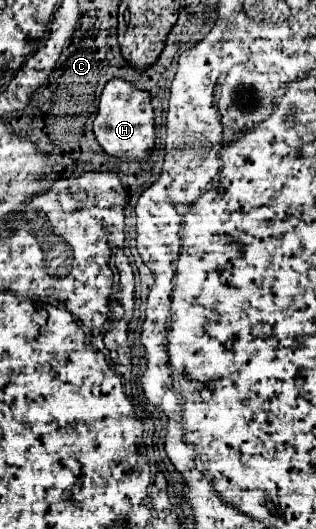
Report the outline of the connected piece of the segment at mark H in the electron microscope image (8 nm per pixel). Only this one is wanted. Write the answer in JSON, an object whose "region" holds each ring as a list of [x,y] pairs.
{"region":[[[124,78],[108,80],[94,118],[94,136],[98,144],[112,156],[126,156],[130,160],[146,158],[154,146],[154,110],[150,92],[134,86]]]}

